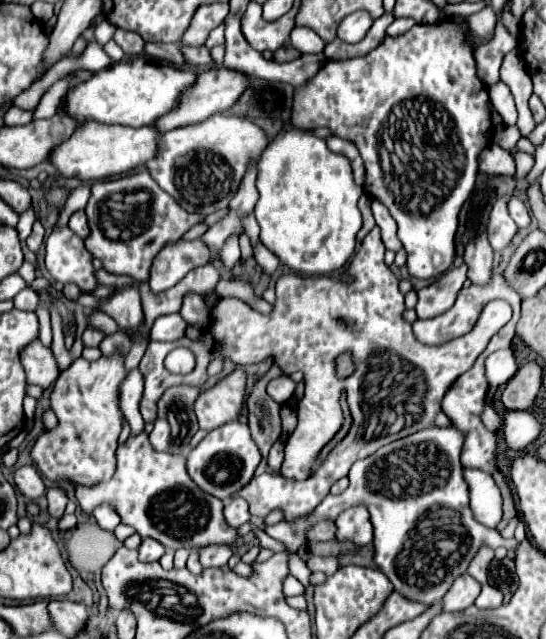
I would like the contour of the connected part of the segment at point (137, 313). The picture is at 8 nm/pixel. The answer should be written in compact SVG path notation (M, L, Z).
M127 288L127 290L117 290L113 292L109 298L99 300L94 296L80 295L74 302L82 306L92 307L94 309L103 310L105 314L109 314L117 326L121 330L131 330L131 328L141 328L145 324L145 316L143 316L143 306L141 306L141 296L135 288Z

